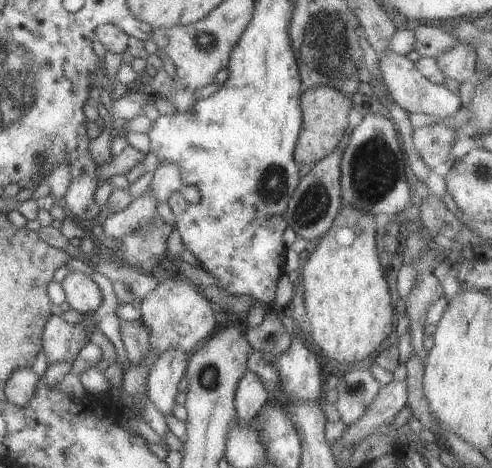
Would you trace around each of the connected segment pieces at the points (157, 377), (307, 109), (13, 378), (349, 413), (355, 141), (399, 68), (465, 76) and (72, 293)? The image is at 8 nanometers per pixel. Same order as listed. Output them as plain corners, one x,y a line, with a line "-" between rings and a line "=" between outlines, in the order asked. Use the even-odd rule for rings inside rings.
170,348
161,352
150,370
147,378
148,396
164,416
170,416
172,408
176,406
178,384
186,374
188,359
189,355
180,348
=
312,86
303,89
301,102
304,122
294,151
294,158
299,165
313,166
338,148
349,126
348,116
352,109
352,101
345,93
332,86
=
18,368
10,374
2,390
12,404
28,406
36,394
38,380
39,375
32,368
=
370,369
353,370
350,372
344,372
340,375
336,390
338,390
338,398
336,398
336,410
340,413
339,418
347,426
352,426
354,422
360,420
366,410
370,408
372,400
376,398
378,392
380,392
381,384
374,377
374,374
=
373,112
352,130
340,164
341,200
346,206
366,210
375,216
380,214
381,217
400,213
415,202
406,178
406,153
398,132
393,120
=
384,51
379,55
379,65
382,74
382,80
389,91
392,99
405,111
424,112
428,116
437,116
443,119
448,116
454,116
461,108
460,96
452,92
446,85
442,86
430,82
428,78
422,76
416,69
416,64
406,55
396,54
396,52
=
460,42
458,46
448,52
442,52
435,59
445,78
452,78
460,85
475,80
476,51
472,44
=
70,272
63,279
65,307
77,312
94,314
103,305
103,294
98,284
84,273

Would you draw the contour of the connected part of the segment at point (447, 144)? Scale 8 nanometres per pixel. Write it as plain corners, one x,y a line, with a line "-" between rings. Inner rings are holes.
443,124
413,130
414,148
430,172
436,166
453,160
452,150
456,143
456,132

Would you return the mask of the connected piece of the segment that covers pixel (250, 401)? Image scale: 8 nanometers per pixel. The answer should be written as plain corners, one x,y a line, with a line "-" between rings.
247,370
236,389
235,406
240,424
256,418
268,400
264,382
254,372

